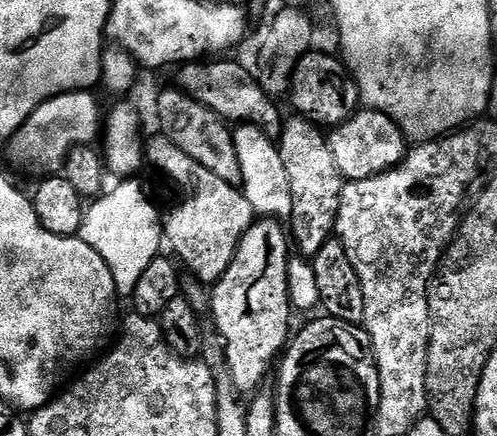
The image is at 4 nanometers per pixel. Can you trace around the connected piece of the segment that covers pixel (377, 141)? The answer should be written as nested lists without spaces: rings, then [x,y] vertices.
[[[359,109],[351,118],[329,131],[328,141],[332,148],[332,160],[336,160],[336,168],[343,179],[355,182],[368,180],[385,170],[398,166],[405,158],[408,139],[402,129],[384,116],[379,110]]]

